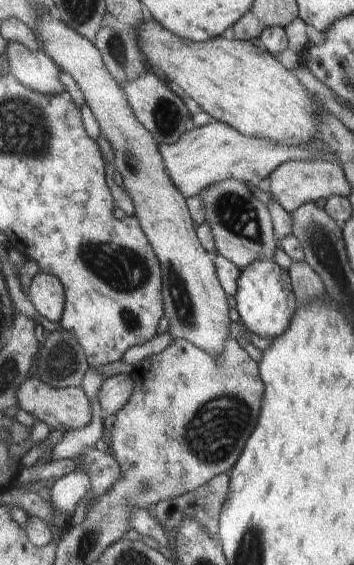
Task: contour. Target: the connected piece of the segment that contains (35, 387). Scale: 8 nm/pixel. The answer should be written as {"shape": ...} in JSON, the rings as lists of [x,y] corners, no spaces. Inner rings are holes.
{"shape":[[[29,378],[18,389],[19,406],[34,418],[47,422],[53,430],[78,431],[87,427],[93,419],[91,399],[87,392],[80,387],[50,388],[39,378]]]}

